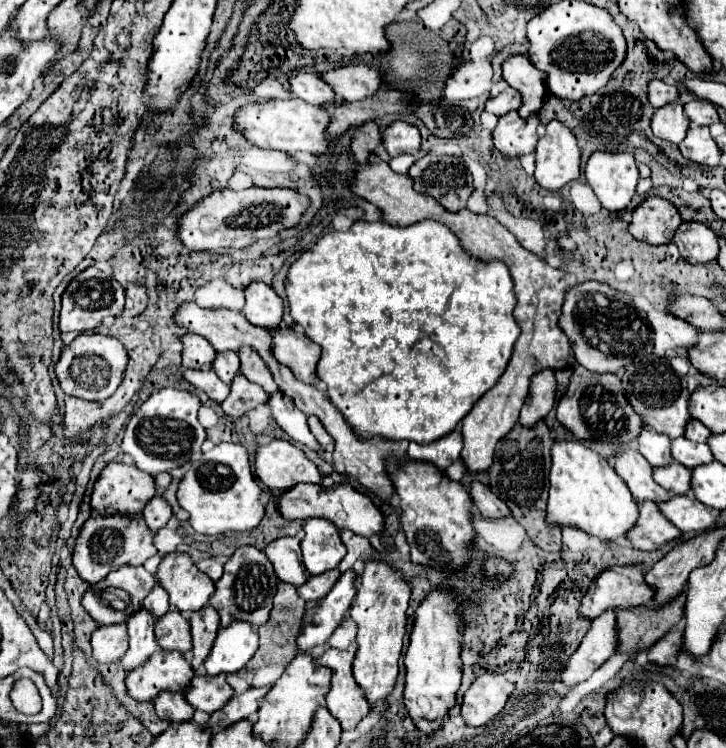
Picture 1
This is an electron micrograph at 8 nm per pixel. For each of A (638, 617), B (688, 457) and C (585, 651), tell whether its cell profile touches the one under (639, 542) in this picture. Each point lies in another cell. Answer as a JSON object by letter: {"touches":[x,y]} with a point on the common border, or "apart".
{"A":"apart","B":"apart","C":"apart"}

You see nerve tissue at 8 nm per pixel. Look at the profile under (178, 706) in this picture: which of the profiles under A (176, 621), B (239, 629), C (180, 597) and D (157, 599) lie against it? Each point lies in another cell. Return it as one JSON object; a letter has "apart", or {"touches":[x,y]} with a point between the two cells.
{"A":"apart","B":"apart","C":"apart","D":"apart"}

